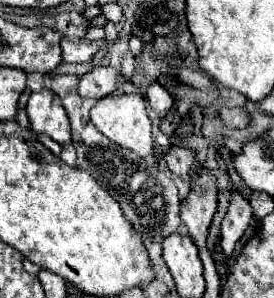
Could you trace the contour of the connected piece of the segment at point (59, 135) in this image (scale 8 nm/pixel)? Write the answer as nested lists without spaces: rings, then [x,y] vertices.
[[[49,88],[33,92],[25,110],[35,134],[47,134],[61,146],[71,144],[69,118],[65,116],[65,108],[61,100],[57,100],[55,92],[49,92]]]

